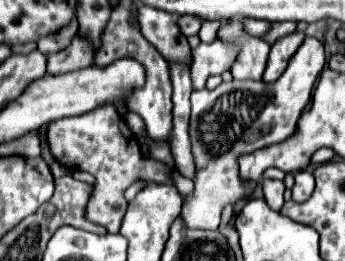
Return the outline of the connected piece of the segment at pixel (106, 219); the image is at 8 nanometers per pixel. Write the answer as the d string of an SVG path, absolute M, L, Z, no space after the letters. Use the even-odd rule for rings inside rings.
M106 105L104 109L96 109L96 113L84 113L84 117L64 117L64 121L54 121L48 129L50 151L68 169L88 171L96 177L93 193L86 207L86 217L92 223L104 226L108 233L119 233L124 213L126 199L124 191L138 179L168 183L172 181L172 167L160 163L156 159L146 159L140 151L138 137L128 129L126 119L118 115L114 105Z

